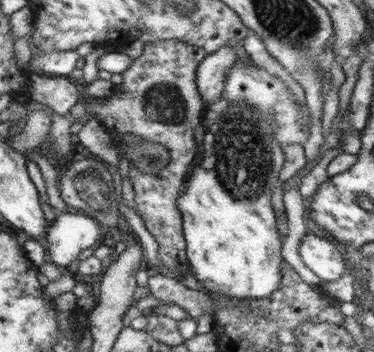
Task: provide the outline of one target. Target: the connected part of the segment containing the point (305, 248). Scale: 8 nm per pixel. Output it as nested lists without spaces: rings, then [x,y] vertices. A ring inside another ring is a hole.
[[[305,234],[299,247],[302,261],[325,283],[338,281],[348,271],[342,248],[316,234]]]

